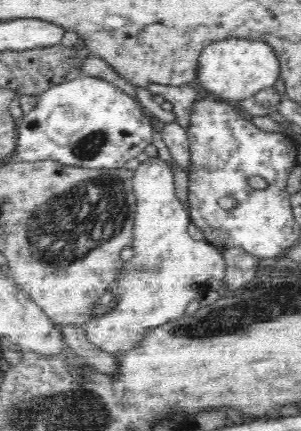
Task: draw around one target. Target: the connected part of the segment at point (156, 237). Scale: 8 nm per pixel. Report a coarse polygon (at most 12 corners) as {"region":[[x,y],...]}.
{"region":[[141,163],[134,256],[109,288],[117,306],[82,326],[129,352],[184,316],[222,251],[193,240],[173,171]]}

